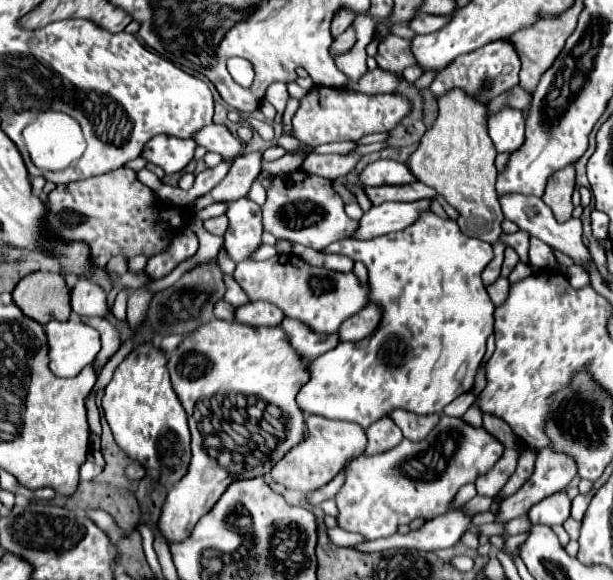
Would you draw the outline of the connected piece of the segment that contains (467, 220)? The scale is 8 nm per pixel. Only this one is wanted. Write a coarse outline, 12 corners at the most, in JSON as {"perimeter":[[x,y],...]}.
{"perimeter":[[462,91],[408,167],[468,237],[500,241],[496,149],[486,105]]}

